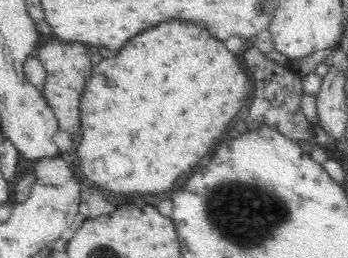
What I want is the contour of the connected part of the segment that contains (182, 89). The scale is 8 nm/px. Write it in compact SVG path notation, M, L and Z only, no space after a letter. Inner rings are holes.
M170 21L170 23L160 23L156 29L150 29L146 33L142 33L140 37L136 37L136 41L130 41L128 47L124 47L116 57L104 59L100 65L96 65L92 69L92 77L86 79L82 97L80 97L80 121L81 129L79 138L77 139L77 155L80 163L81 175L87 185L92 183L92 187L100 187L104 191L110 191L112 195L118 197L132 197L132 195L140 195L140 193L162 193L162 191L172 191L176 189L176 185L190 175L198 163L208 157L218 139L222 139L222 135L226 133L226 129L230 127L230 123L234 121L236 115L239 116L247 107L250 101L251 82L250 77L246 77L246 71L242 69L242 59L236 59L224 43L218 43L216 39L210 37L210 33L202 27L196 27L192 23L180 23L180 21Z

